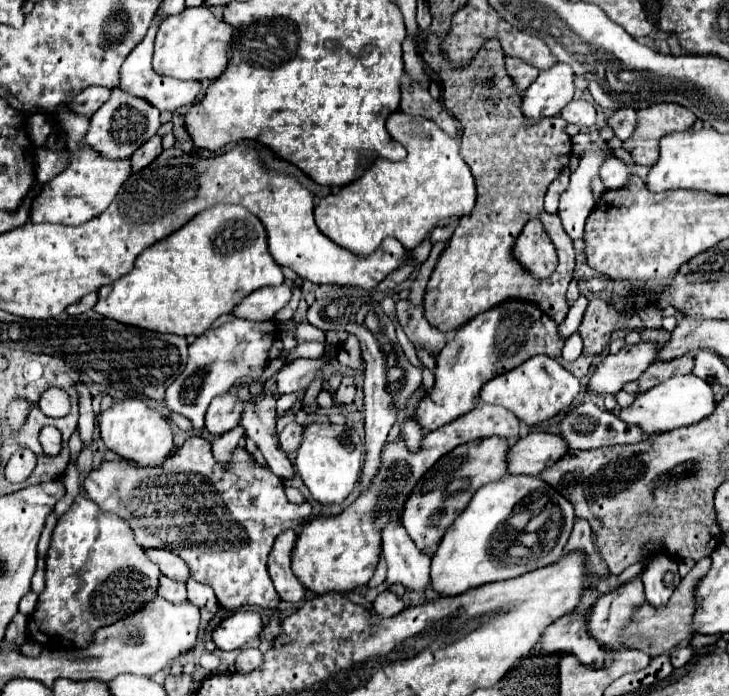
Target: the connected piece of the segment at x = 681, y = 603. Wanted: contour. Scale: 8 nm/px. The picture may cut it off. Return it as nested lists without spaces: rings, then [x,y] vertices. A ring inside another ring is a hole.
[[[701,559],[695,563],[695,567],[689,571],[689,575],[679,583],[679,587],[675,589],[675,595],[671,595],[671,603],[667,603],[667,607],[661,607],[659,611],[655,611],[655,607],[651,607],[649,603],[645,603],[643,607],[639,607],[639,611],[633,615],[633,621],[627,625],[625,631],[625,639],[627,645],[631,647],[641,647],[643,651],[651,653],[651,657],[663,655],[667,651],[671,651],[671,647],[677,647],[683,641],[689,641],[695,633],[693,629],[693,615],[695,615],[695,587],[699,583],[699,579],[703,579],[707,575],[707,571],[711,569],[711,559]]]

